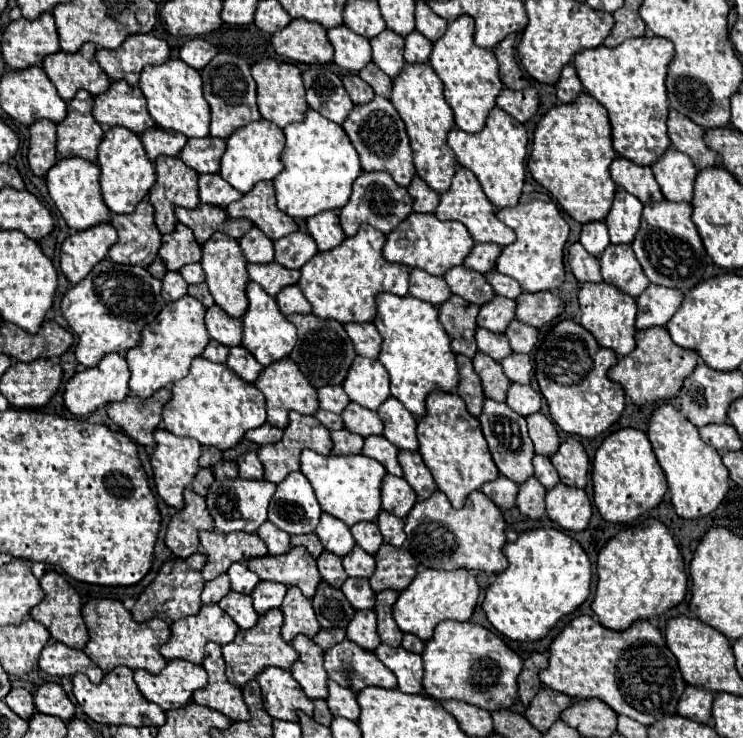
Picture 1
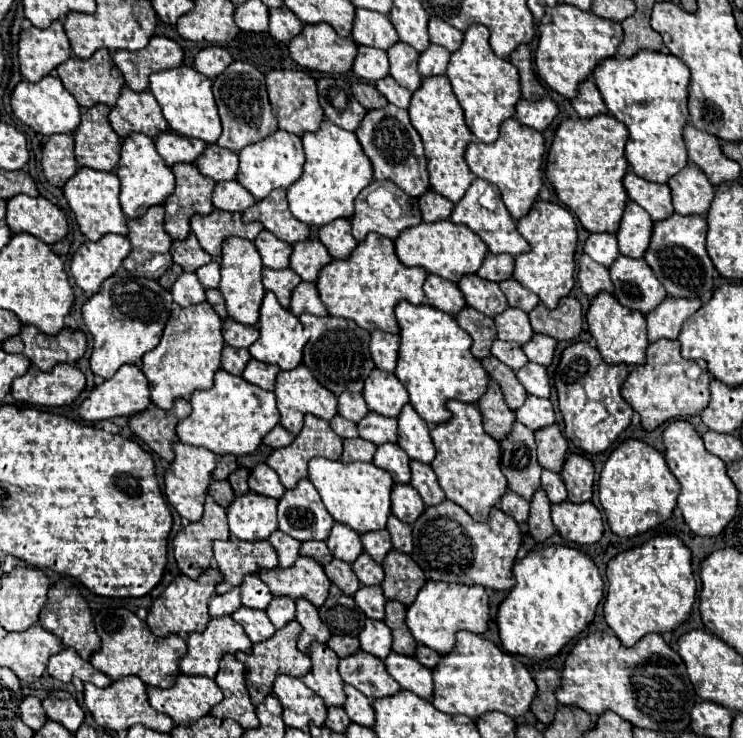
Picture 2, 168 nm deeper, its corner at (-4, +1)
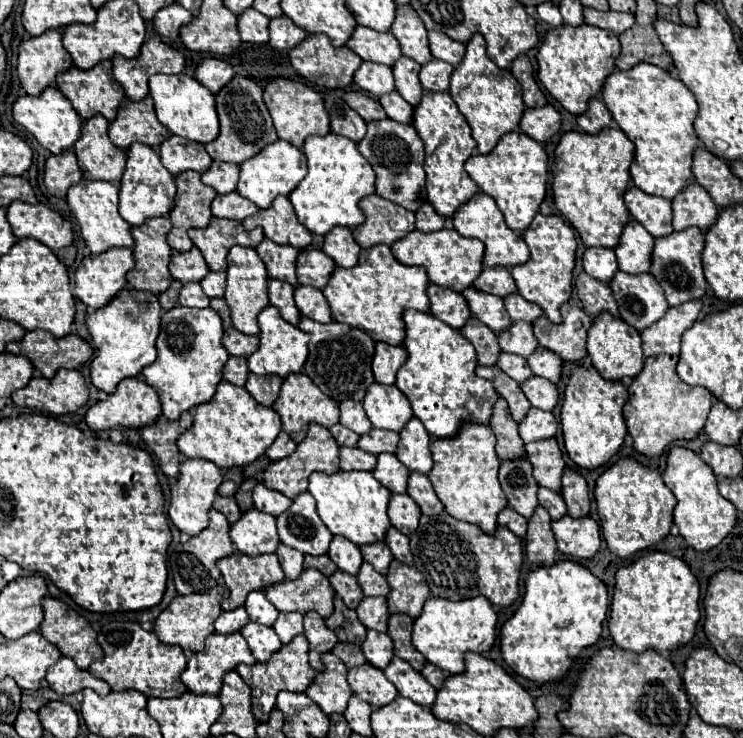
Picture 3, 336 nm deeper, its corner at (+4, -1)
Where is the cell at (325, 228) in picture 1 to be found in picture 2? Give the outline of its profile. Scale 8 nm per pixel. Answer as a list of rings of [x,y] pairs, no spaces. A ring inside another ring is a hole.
[[[340,218],[332,224],[326,224],[324,228],[318,230],[318,238],[328,248],[332,258],[346,258],[358,244],[350,234],[348,218]]]

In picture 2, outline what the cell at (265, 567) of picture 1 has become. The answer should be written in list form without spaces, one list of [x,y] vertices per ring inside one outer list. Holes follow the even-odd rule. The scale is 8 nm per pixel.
[[[300,556],[292,568],[270,568],[268,572],[258,572],[260,580],[266,582],[274,596],[288,596],[292,600],[306,598],[314,606],[322,606],[330,580],[324,574],[324,568],[308,556]]]

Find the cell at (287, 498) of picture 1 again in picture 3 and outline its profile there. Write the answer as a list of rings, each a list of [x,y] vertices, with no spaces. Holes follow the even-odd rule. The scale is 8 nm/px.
[[[302,492],[294,498],[294,504],[278,516],[278,534],[282,544],[310,556],[326,554],[332,540],[332,534],[324,530],[324,522],[320,522],[310,492]]]

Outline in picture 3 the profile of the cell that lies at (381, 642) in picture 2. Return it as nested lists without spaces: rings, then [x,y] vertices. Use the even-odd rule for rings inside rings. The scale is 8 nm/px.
[[[368,630],[368,636],[362,644],[362,652],[366,656],[366,660],[372,666],[378,666],[380,670],[384,670],[388,666],[388,662],[394,656],[394,644],[392,638],[388,634],[380,634],[374,630]]]

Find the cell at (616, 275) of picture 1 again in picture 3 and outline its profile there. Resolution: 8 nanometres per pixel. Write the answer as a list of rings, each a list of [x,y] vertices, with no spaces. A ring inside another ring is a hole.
[[[618,272],[610,282],[612,294],[618,302],[620,318],[634,326],[638,332],[658,322],[666,310],[668,302],[660,284],[650,274],[624,274]]]

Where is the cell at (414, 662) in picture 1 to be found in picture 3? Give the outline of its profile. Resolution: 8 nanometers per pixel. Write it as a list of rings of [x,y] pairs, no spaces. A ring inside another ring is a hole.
[[[394,656],[384,674],[396,686],[400,696],[414,700],[420,706],[432,706],[436,700],[436,688],[402,658]]]

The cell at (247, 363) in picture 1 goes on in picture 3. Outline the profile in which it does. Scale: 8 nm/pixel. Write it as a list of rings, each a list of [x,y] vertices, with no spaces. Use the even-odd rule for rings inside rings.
[[[250,374],[248,382],[246,382],[246,390],[252,394],[252,398],[262,404],[262,406],[272,406],[278,398],[282,380],[278,376],[256,376]]]

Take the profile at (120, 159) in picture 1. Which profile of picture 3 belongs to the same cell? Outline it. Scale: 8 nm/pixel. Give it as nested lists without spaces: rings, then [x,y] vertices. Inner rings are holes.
[[[136,142],[134,146],[130,146],[126,154],[128,154],[128,162],[120,182],[120,216],[130,226],[140,226],[148,218],[166,216],[174,208],[174,196],[176,196],[174,176],[168,174],[168,170],[164,170],[160,156],[150,146]]]

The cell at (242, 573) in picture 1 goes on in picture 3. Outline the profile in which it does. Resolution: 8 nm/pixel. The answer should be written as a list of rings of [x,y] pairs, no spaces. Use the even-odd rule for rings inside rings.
[[[250,592],[248,598],[246,598],[246,612],[250,616],[252,622],[258,622],[258,624],[264,624],[264,626],[274,626],[276,618],[278,618],[278,610],[266,600],[264,592]]]

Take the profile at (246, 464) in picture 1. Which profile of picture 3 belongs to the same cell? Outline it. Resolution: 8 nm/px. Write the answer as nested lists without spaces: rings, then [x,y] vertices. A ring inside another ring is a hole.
[[[262,482],[254,488],[254,508],[272,516],[280,516],[284,510],[288,510],[292,506],[292,500],[286,498],[280,492],[274,492],[270,488],[266,488]]]

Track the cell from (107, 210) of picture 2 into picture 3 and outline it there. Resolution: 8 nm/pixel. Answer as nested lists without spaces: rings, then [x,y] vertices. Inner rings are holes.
[[[80,180],[80,184],[68,190],[68,206],[80,224],[80,232],[84,236],[86,246],[92,254],[102,254],[110,248],[132,248],[134,238],[130,234],[128,222],[120,218],[118,212],[118,184],[112,182],[92,182]]]

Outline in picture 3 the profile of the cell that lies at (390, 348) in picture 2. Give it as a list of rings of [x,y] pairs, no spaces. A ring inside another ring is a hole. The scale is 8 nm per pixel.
[[[384,342],[376,344],[376,354],[372,362],[374,378],[378,384],[394,384],[396,372],[408,360],[408,352],[402,346],[390,346]]]

